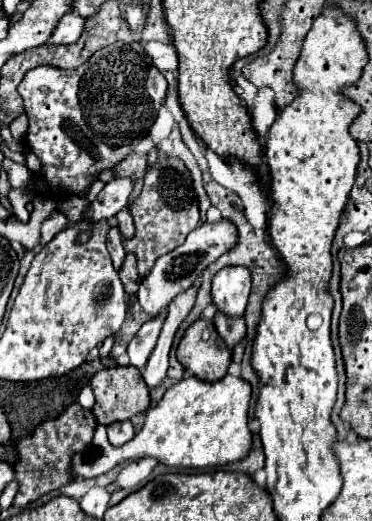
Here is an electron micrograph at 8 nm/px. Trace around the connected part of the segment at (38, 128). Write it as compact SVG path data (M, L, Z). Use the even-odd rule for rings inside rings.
M114 42L98 50L76 70L60 70L52 66L38 66L30 70L20 82L18 92L24 100L24 112L30 122L26 144L44 164L42 178L46 180L47 188L84 194L100 170L116 166L148 134L158 110L162 108L166 88L166 78L152 66L138 42Z

